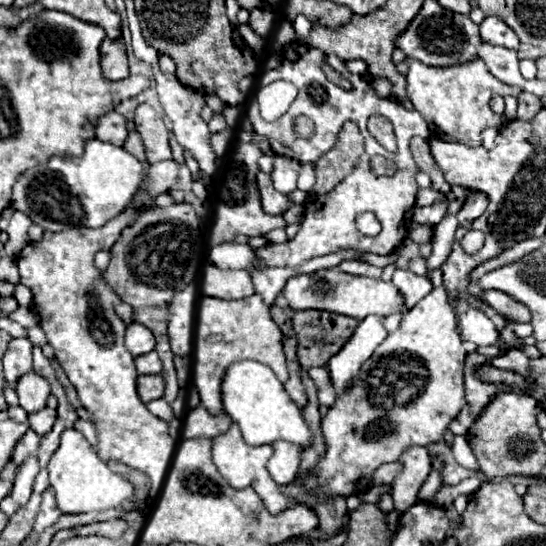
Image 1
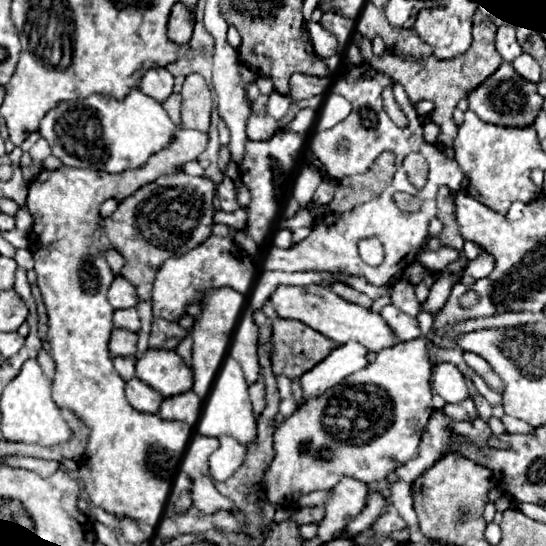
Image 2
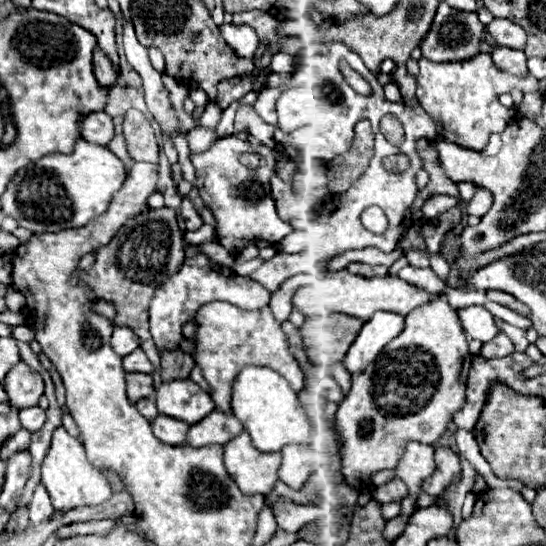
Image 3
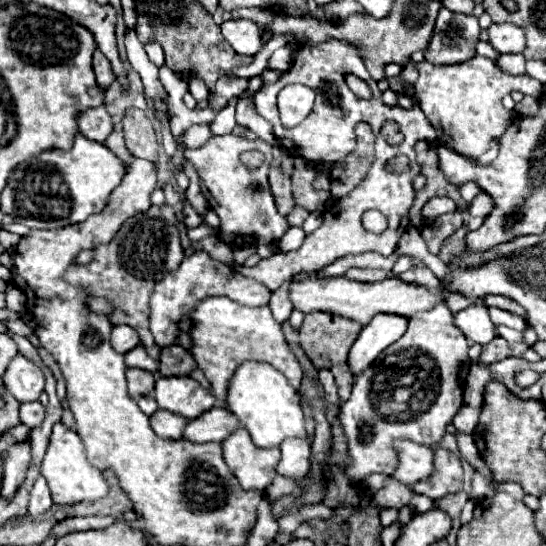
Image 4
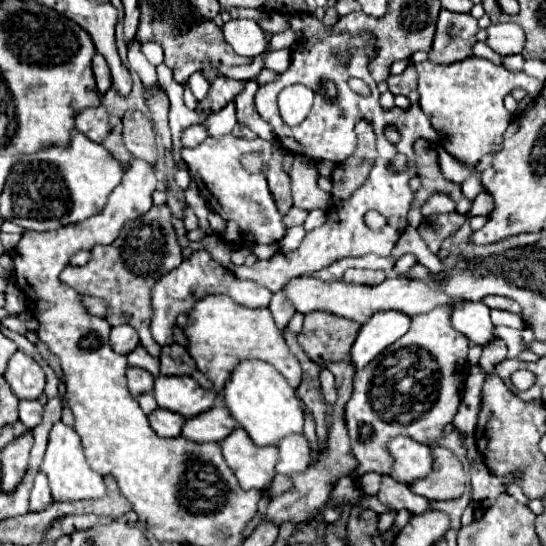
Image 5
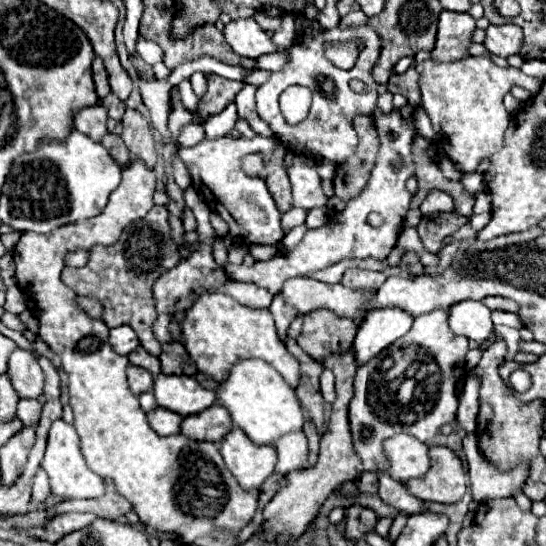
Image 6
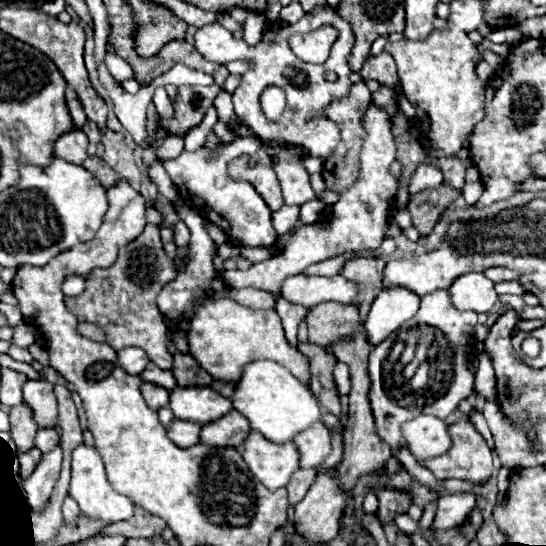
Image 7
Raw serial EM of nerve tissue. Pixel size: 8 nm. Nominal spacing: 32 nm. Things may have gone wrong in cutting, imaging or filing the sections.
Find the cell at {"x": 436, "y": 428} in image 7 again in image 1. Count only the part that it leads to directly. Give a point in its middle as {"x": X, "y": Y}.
{"x": 417, "y": 465}

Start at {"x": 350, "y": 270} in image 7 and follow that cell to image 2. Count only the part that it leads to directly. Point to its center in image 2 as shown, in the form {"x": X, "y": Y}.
{"x": 342, "y": 290}

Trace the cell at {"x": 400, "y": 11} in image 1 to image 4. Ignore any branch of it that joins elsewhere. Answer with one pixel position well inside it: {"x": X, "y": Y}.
{"x": 393, "y": 40}

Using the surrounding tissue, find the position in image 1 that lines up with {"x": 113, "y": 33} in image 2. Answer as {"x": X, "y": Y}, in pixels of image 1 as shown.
{"x": 51, "y": 91}

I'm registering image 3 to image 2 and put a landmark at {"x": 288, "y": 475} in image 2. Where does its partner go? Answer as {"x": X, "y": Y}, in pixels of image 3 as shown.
{"x": 359, "y": 460}

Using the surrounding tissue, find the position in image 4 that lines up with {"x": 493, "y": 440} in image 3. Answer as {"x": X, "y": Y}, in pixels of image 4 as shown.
{"x": 493, "y": 443}

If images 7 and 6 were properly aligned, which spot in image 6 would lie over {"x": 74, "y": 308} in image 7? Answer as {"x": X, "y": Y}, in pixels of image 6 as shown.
{"x": 71, "y": 281}

